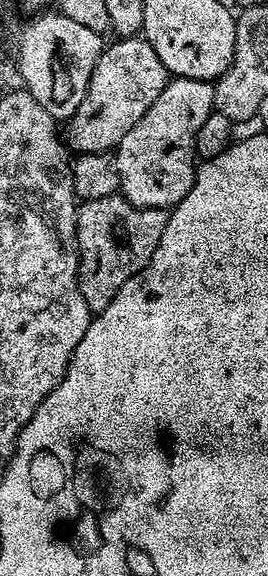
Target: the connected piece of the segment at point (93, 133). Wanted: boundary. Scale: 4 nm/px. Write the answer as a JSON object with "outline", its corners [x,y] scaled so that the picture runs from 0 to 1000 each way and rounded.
{"outline":[[[537,63],[455,64],[425,73],[425,78],[396,76],[381,83],[377,99],[340,128],[321,170],[254,212],[250,245],[276,267],[403,267],[433,260],[459,234],[474,234],[474,227],[549,200],[563,179],[608,165],[634,144],[638,130],[623,116],[608,116],[608,102],[578,95],[578,82],[563,82]]]}

